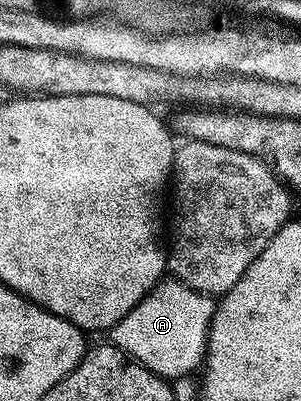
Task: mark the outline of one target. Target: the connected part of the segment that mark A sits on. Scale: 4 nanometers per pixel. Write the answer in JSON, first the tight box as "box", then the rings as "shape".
{"box":[107,276,215,378],"shape":[[[169,276],[158,282],[150,294],[143,296],[143,300],[139,300],[139,304],[135,304],[135,308],[131,308],[131,312],[127,312],[127,316],[108,331],[107,338],[158,378],[185,378],[192,370],[202,369],[214,311],[215,302],[210,295],[192,290],[187,284]]]}

